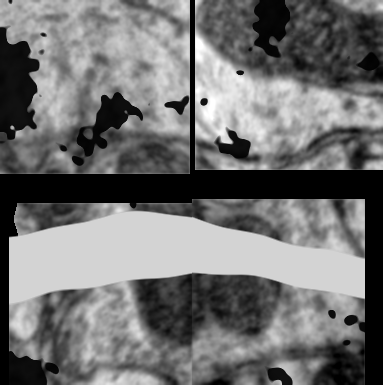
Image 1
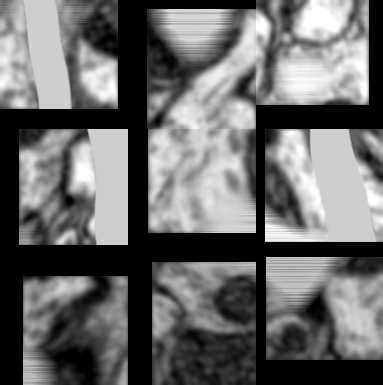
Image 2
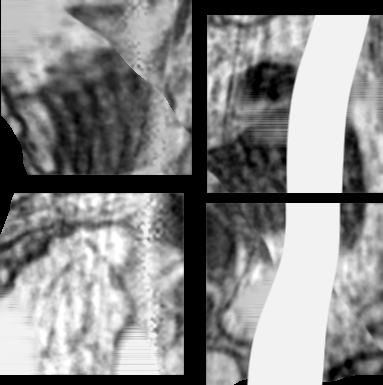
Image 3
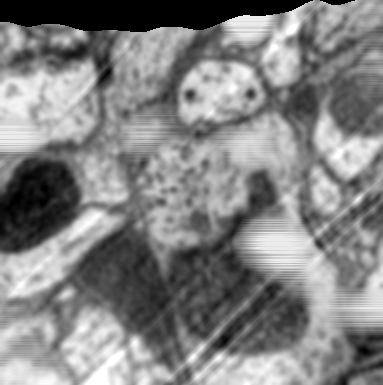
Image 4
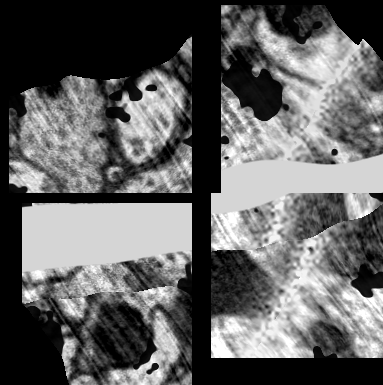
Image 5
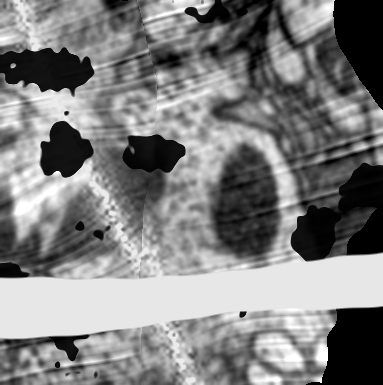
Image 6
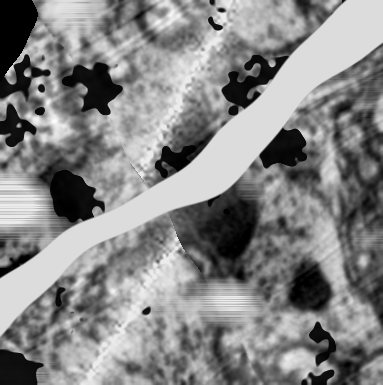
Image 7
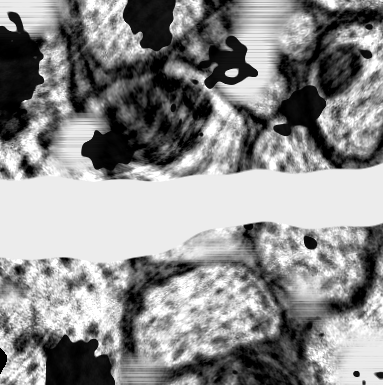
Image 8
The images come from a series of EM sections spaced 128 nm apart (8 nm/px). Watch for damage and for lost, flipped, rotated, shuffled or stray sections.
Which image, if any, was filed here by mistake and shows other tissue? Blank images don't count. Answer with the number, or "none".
8

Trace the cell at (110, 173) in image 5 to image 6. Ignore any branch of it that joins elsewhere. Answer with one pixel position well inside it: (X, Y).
(133, 69)

